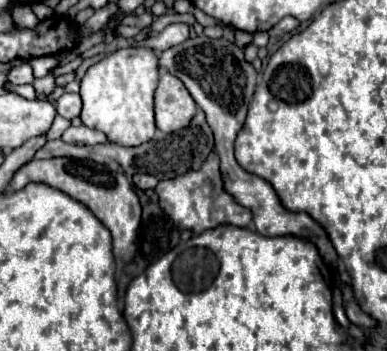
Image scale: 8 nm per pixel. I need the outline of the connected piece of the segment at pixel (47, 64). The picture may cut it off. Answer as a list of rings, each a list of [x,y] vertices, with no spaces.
[[[36,57],[36,59],[30,59],[28,65],[32,65],[34,69],[34,77],[44,77],[58,65],[58,61],[56,57]]]

